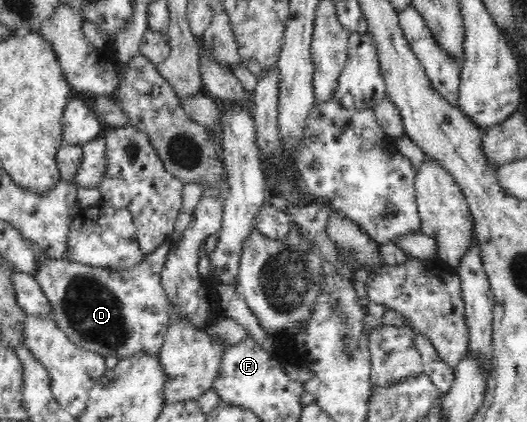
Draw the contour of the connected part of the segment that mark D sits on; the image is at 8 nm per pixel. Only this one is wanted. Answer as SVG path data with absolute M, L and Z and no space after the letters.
M167 241L135 268L118 271L82 265L65 258L47 259L34 278L49 301L53 321L79 347L117 360L138 354L160 356L170 325L170 302L161 286L160 274L171 250L172 242Z

